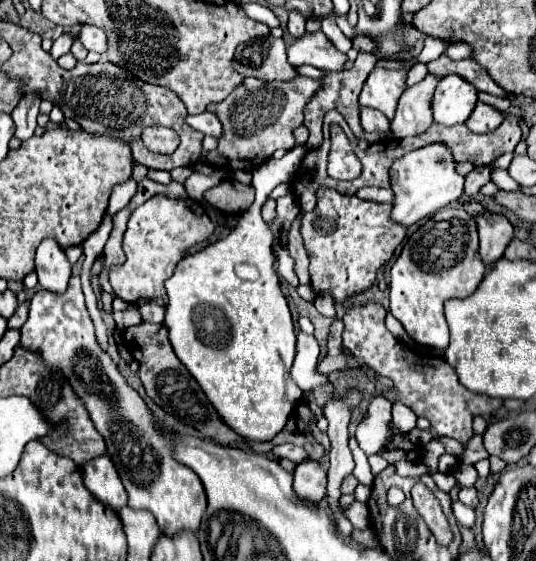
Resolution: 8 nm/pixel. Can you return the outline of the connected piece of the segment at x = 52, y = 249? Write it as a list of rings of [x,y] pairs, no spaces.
[[[55,239],[41,241],[35,257],[35,273],[43,289],[51,293],[67,291],[71,279],[71,265],[65,257],[65,251],[57,245]]]

